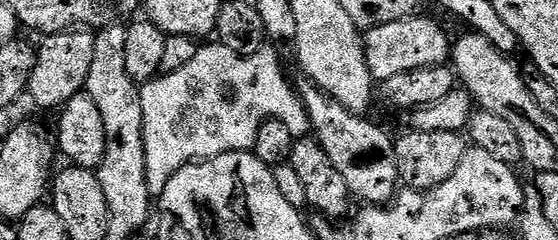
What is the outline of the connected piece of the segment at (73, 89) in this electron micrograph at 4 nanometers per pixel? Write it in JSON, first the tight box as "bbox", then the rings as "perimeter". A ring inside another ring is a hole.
{"bbox":[27,27,96,111],"perimeter":[[[84,27],[69,29],[66,33],[49,33],[39,42],[34,71],[30,75],[27,96],[40,109],[59,111],[74,95],[85,92],[84,84],[90,79],[90,63],[94,60],[96,33]]]}

